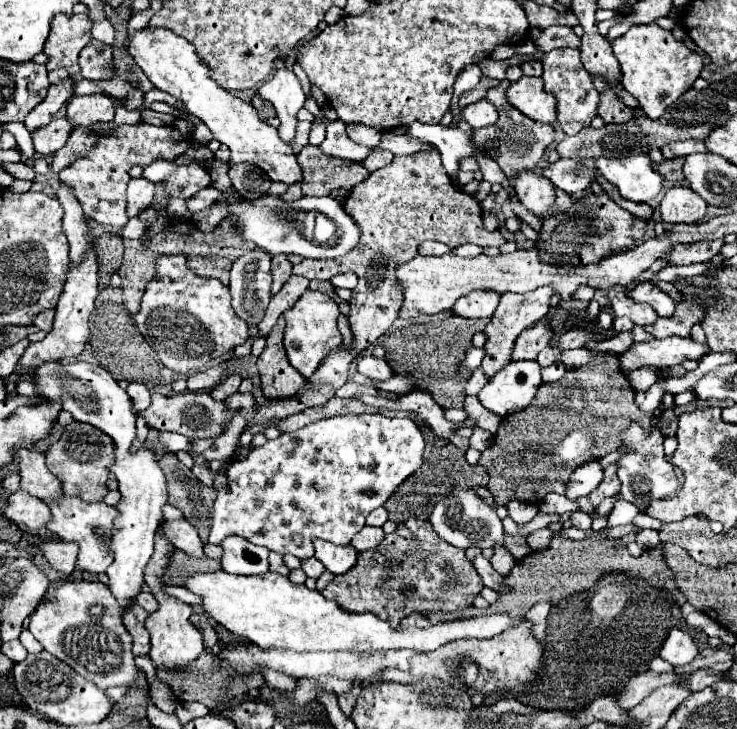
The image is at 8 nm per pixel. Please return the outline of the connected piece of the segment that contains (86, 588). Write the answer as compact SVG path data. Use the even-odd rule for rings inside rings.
M72 580L52 590L30 616L28 630L44 650L102 690L110 686L130 686L138 678L130 634L118 618L118 602L114 602L110 590L98 580Z

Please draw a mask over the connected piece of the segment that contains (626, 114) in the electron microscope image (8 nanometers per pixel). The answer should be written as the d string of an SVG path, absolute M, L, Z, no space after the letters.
M600 94L598 116L602 116L606 124L618 124L618 122L628 122L632 110L626 110L626 106L622 106L622 102L614 98L614 94Z

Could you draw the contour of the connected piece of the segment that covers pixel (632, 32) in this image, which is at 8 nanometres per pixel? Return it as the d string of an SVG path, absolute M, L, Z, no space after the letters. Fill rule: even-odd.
M658 24L630 28L624 36L612 42L612 50L620 62L622 86L638 98L640 108L652 120L660 118L664 110L694 84L702 70L702 56L690 50L684 42L676 40L672 32L660 28Z

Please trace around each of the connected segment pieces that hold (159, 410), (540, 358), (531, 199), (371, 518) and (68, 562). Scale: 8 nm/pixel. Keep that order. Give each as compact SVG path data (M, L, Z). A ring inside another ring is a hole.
M184 392L184 394L174 394L174 396L154 394L150 408L140 412L140 416L144 416L146 422L156 430L178 432L190 440L196 440L196 438L220 436L222 430L230 424L232 412L228 410L226 402L218 402L206 392Z
M546 347L537 356L537 362L541 367L547 367L557 361L561 350L557 347Z
M526 170L522 174L518 174L512 182L514 192L518 194L520 202L524 204L524 208L528 208L532 214L540 214L546 212L552 204L554 204L554 186L550 186L550 182L546 182L546 178L542 178L540 174Z
M376 508L368 514L366 518L366 524L368 526L384 526L384 522L388 520L388 510L386 508Z
M50 540L40 546L42 554L48 558L50 566L56 568L58 572L72 574L76 568L76 556L78 556L78 546L74 542L62 542L62 540Z

